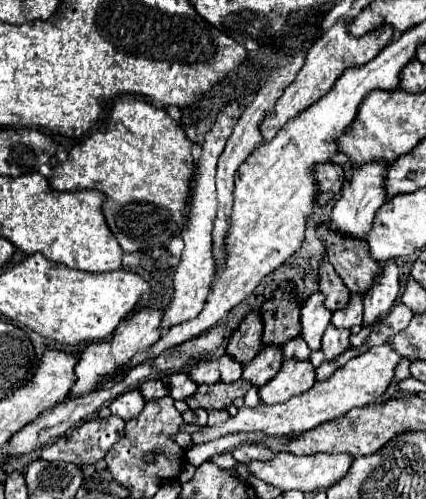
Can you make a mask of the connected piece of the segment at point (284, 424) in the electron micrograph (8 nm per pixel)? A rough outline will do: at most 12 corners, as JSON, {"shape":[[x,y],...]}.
{"shape":[[389,345],[349,359],[303,395],[239,407],[191,435],[303,433],[379,399],[399,355]]}

